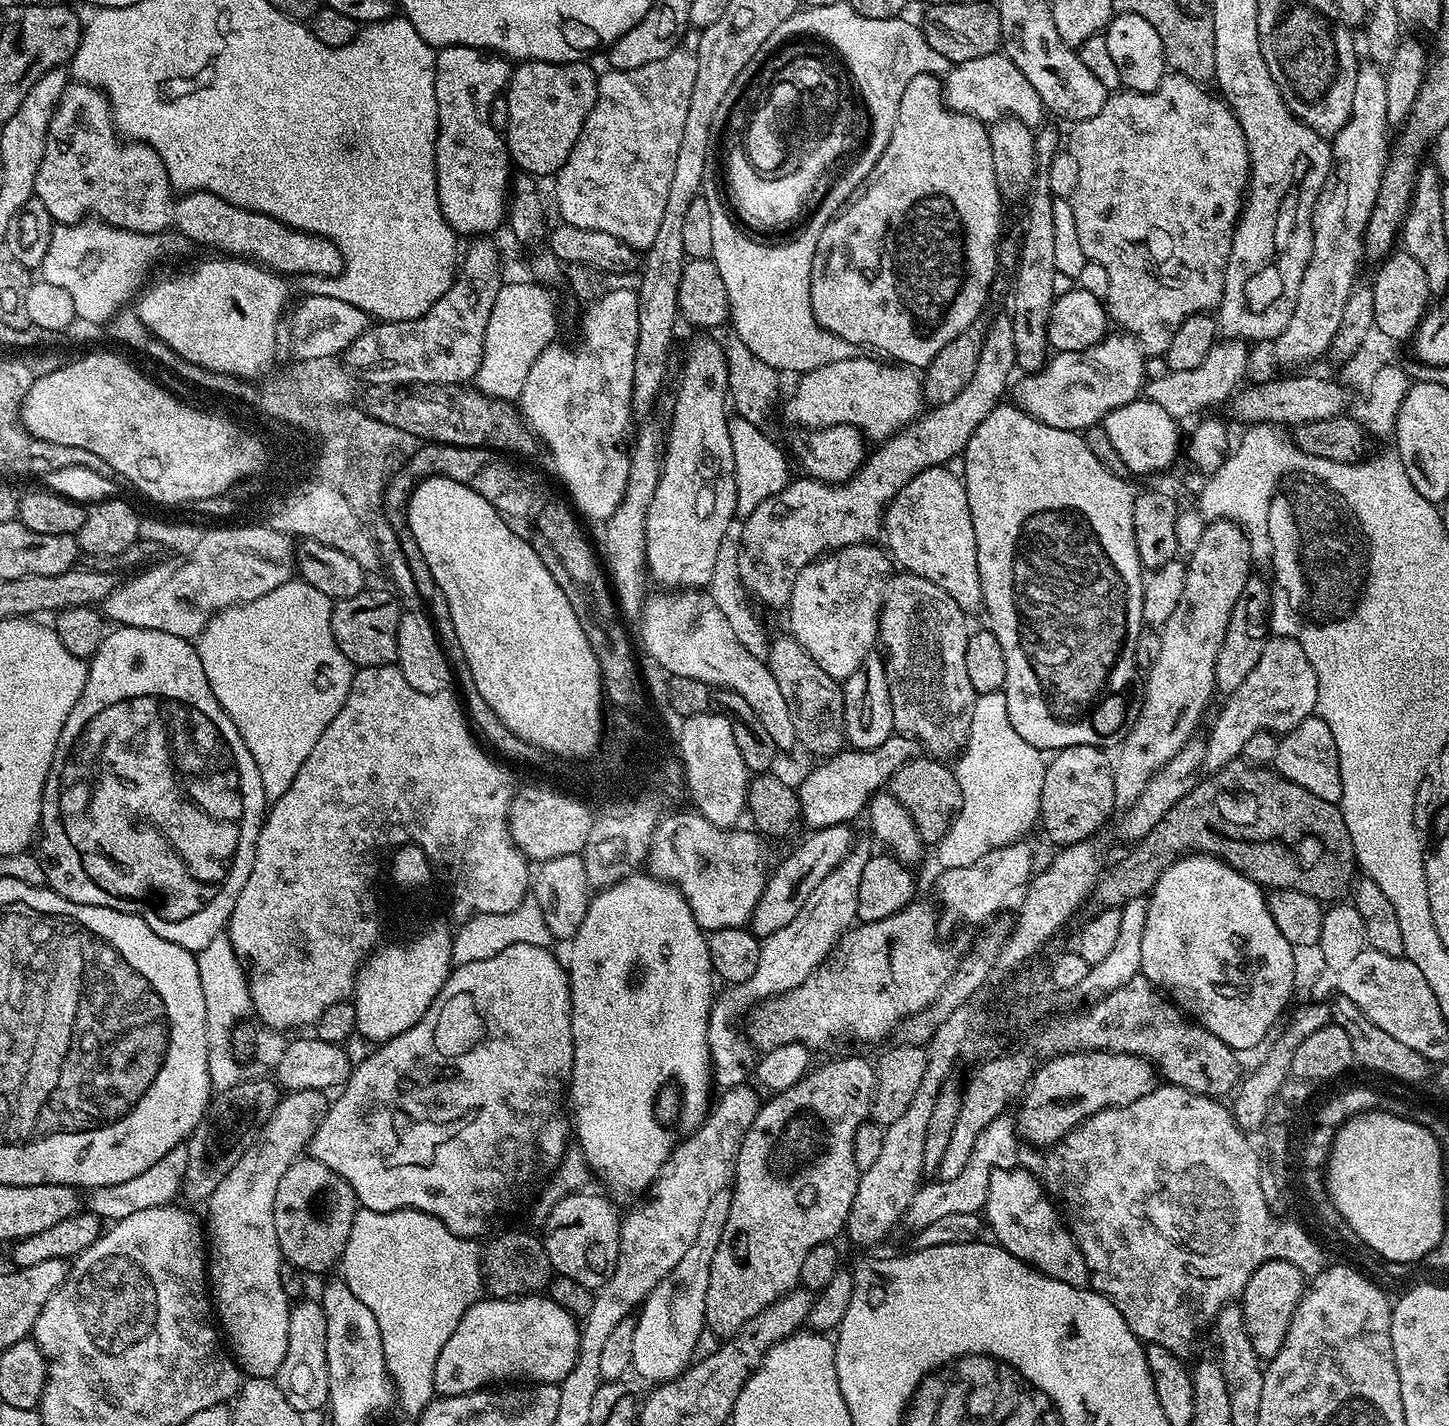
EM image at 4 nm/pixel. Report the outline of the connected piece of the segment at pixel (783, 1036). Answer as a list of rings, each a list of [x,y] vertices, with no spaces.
[[[921,898],[913,899],[911,904],[907,904],[902,910],[898,910],[898,914],[890,914],[890,918],[882,918],[878,922],[866,922],[865,924],[857,923],[855,927],[847,933],[846,944],[848,940],[848,949],[844,952],[844,957],[841,958],[840,964],[836,964],[833,968],[824,966],[817,971],[815,976],[812,976],[806,982],[802,982],[794,990],[782,993],[781,996],[772,996],[768,1000],[762,1000],[755,1008],[747,1013],[746,1019],[742,1024],[742,1032],[749,1044],[757,1053],[763,1054],[774,1050],[775,1047],[784,1046],[786,1043],[801,1042],[805,1047],[811,1050],[817,1050],[831,1042],[835,1036],[853,1036],[856,1040],[880,1040],[883,1036],[888,1036],[892,1031],[899,1029],[903,1021],[909,1016],[917,1016],[926,1008],[931,1008],[943,992],[953,974],[958,970],[958,955],[948,944],[943,944],[940,941],[940,936],[936,933],[936,916],[938,920],[938,912],[935,907],[931,908],[926,901]]]

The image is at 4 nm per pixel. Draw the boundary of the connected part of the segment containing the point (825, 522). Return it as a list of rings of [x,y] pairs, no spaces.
[[[1004,314],[989,323],[978,354],[978,367],[954,402],[928,410],[932,412],[925,411],[896,435],[889,436],[844,484],[792,478],[777,496],[758,502],[750,515],[743,517],[744,526],[739,529],[738,570],[743,591],[768,608],[783,609],[798,574],[802,574],[807,564],[837,548],[879,541],[884,531],[884,512],[898,490],[922,470],[947,465],[952,462],[948,460],[955,456],[957,459],[963,453],[974,430],[1005,399],[1004,391],[1007,388],[1009,391],[1012,372],[1016,371],[1012,318]]]

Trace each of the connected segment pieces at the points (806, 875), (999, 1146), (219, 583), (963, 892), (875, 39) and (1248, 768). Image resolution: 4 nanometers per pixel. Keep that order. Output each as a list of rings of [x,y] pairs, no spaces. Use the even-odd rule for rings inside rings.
[[[835,824],[809,831],[809,836],[777,868],[775,865],[764,886],[764,893],[758,898],[758,906],[754,906],[752,911],[750,930],[755,936],[763,938],[774,934],[798,918],[798,910],[802,910],[806,898],[818,890],[818,882],[822,882],[822,878],[826,878],[826,874],[837,868],[842,858],[852,851],[854,839],[850,829],[848,824]]]
[[[1005,1114],[994,1118],[982,1134],[978,1134],[978,1142],[974,1142],[974,1150],[970,1152],[970,1162],[958,1174],[958,1178],[942,1180],[933,1179],[931,1182],[920,1186],[913,1194],[912,1203],[905,1210],[902,1224],[911,1230],[919,1230],[930,1226],[930,1222],[938,1222],[938,1218],[946,1218],[946,1214],[970,1214],[979,1213],[983,1209],[988,1197],[990,1178],[994,1173],[1006,1168],[1017,1167],[1016,1140],[1018,1141],[1018,1124],[1011,1115]]]
[[[224,524],[222,528],[214,528],[212,530],[207,529],[200,538],[200,543],[196,549],[188,556],[181,557],[179,560],[170,558],[172,560],[168,562],[159,561],[146,569],[143,569],[140,573],[137,573],[132,580],[124,583],[124,581],[117,585],[116,589],[112,591],[104,600],[102,605],[103,615],[112,621],[115,625],[128,628],[144,628],[154,629],[162,633],[174,634],[175,636],[182,637],[190,640],[197,637],[207,624],[210,617],[220,612],[222,609],[230,608],[236,604],[244,603],[246,601],[253,601],[254,598],[264,597],[270,591],[277,589],[278,586],[284,585],[288,579],[291,579],[295,569],[295,541],[284,532],[276,531],[269,527],[267,524],[261,524],[261,526],[228,526],[232,524]]]
[[[1028,842],[1007,844],[998,850],[990,850],[990,854],[982,854],[982,858],[970,866],[946,868],[939,874],[941,876],[936,880],[936,892],[940,895],[939,907],[943,919],[945,916],[948,920],[961,920],[964,924],[980,924],[983,920],[990,919],[1032,879],[1032,848]]]
[[[841,2],[838,6],[818,6],[817,8],[805,7],[803,10],[797,10],[746,62],[742,74],[734,78],[734,86],[730,86],[732,96],[736,96],[736,88],[744,84],[745,77],[755,68],[756,59],[764,55],[767,48],[772,48],[780,40],[784,40],[789,33],[794,32],[818,32],[828,36],[830,41],[835,41],[839,45],[840,51],[848,57],[848,64],[852,65],[852,72],[856,72],[856,80],[864,84],[864,96],[868,96],[868,104],[872,104],[872,112],[876,112],[876,120],[896,120],[898,118],[898,102],[902,102],[902,90],[918,74],[930,73],[932,75],[945,76],[952,69],[953,64],[948,58],[934,50],[921,30],[921,27],[899,16],[894,19],[890,18],[866,18],[854,10],[851,3]]]
[[[1243,758],[1232,760],[1207,778],[1189,790],[1168,811],[1167,817],[1133,847],[1136,849],[1129,856],[1122,857],[1113,868],[1108,866],[1101,871],[1092,889],[1091,903],[1100,908],[1121,909],[1126,902],[1147,897],[1156,879],[1181,856],[1189,854],[1216,856],[1265,890],[1302,890],[1302,894],[1310,894],[1321,902],[1336,902],[1349,895],[1358,876],[1358,865],[1354,842],[1350,842],[1350,830],[1346,830],[1339,804],[1322,802],[1322,798],[1314,798],[1302,786],[1294,786],[1294,782],[1271,767],[1249,764]]]

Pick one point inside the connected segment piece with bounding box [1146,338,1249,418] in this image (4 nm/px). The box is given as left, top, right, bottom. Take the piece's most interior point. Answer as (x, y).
(1182, 393)

